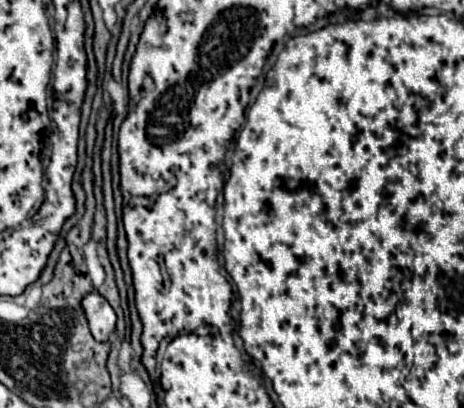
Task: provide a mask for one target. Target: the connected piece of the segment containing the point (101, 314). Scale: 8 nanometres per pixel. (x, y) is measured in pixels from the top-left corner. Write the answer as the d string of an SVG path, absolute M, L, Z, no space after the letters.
M91 292L89 296L85 296L83 308L89 320L89 330L93 338L97 342L107 342L109 336L115 332L115 324L117 324L115 310L109 306L109 302L99 292Z

